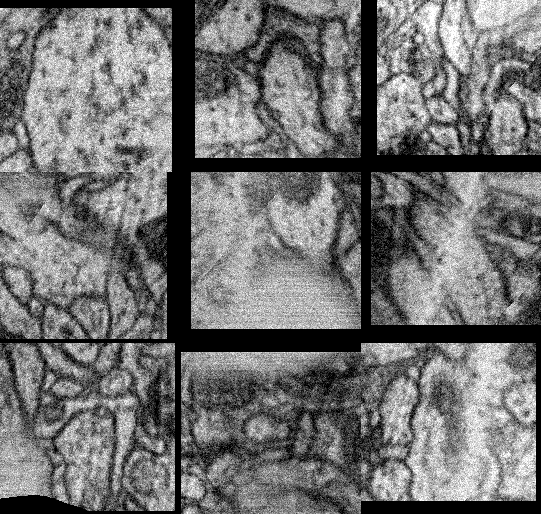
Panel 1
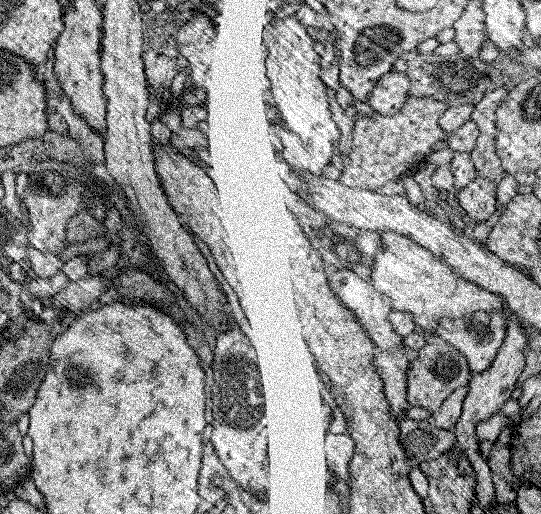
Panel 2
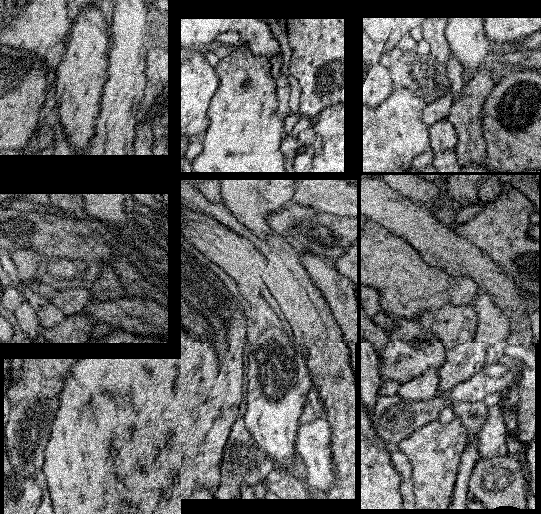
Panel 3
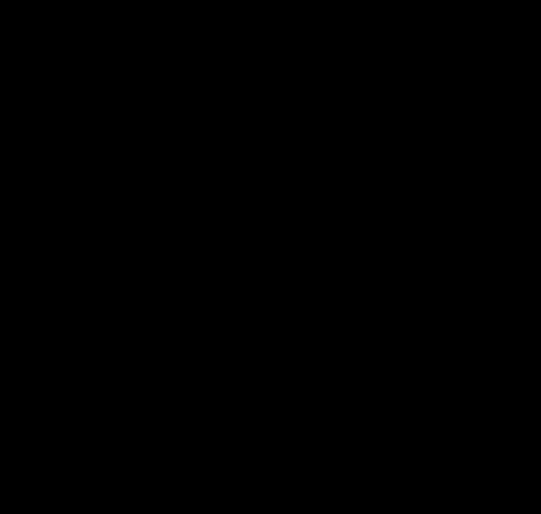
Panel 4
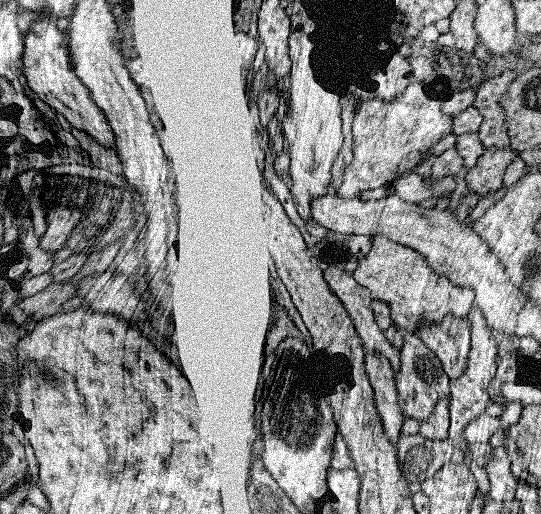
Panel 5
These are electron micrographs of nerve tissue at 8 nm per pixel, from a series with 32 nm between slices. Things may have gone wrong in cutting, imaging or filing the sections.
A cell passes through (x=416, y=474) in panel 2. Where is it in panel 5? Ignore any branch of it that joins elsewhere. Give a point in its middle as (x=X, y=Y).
(x=421, y=504)

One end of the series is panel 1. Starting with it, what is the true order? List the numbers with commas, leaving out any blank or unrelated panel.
1, 3, 5, 2

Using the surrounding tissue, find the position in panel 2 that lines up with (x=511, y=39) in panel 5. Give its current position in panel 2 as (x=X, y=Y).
(x=521, y=42)

